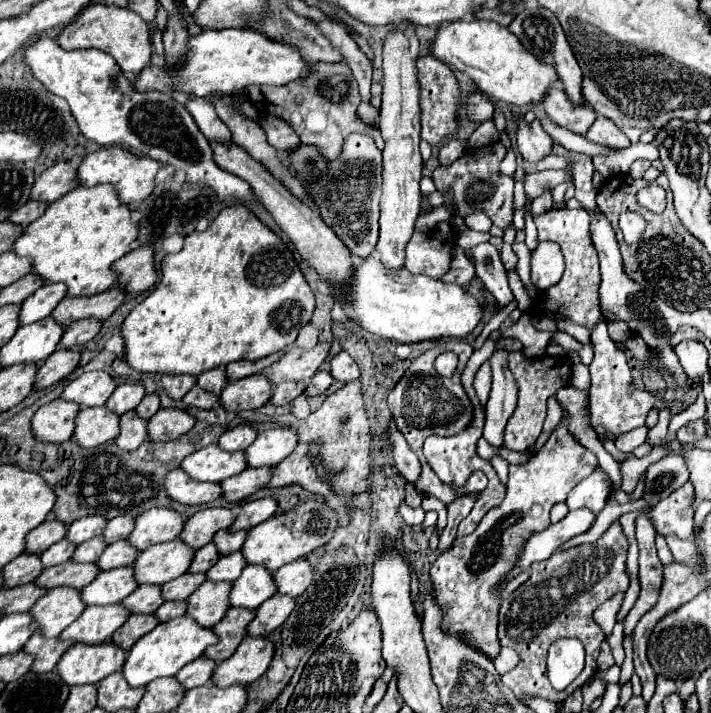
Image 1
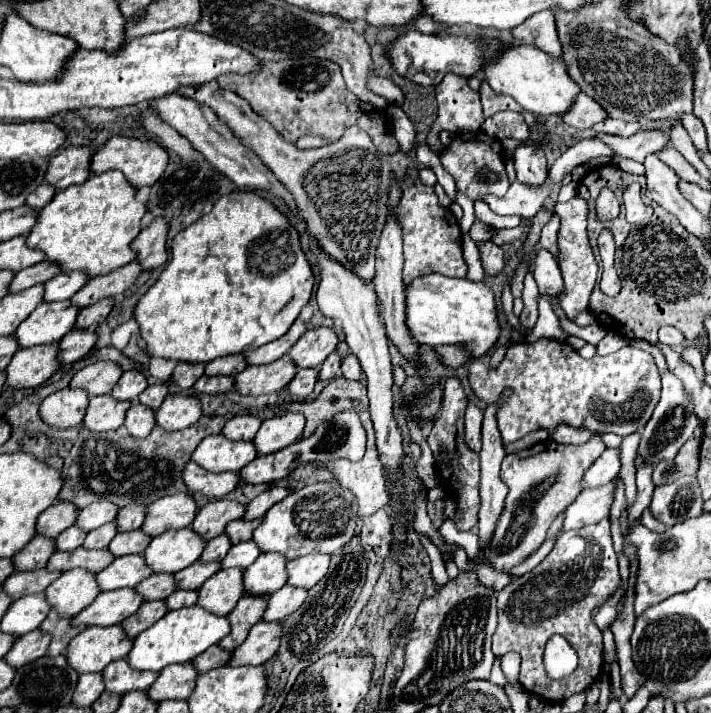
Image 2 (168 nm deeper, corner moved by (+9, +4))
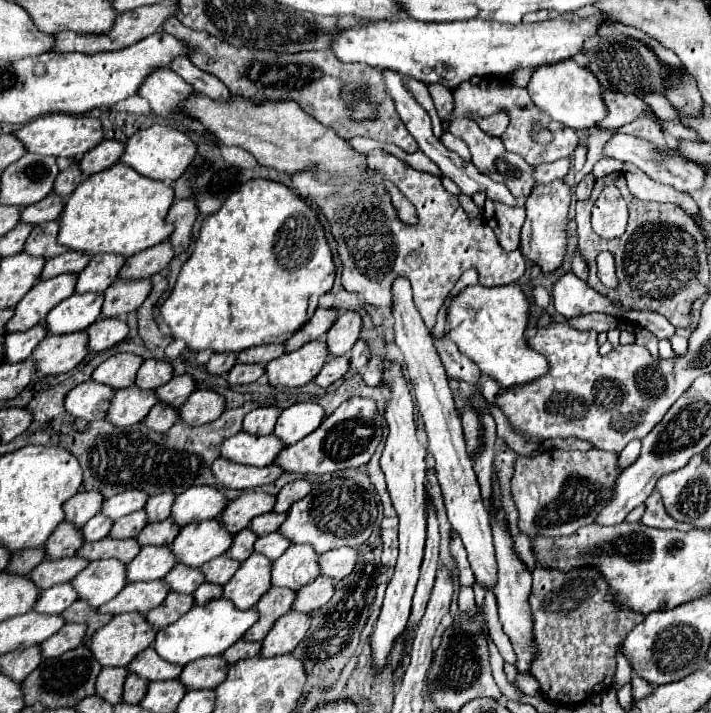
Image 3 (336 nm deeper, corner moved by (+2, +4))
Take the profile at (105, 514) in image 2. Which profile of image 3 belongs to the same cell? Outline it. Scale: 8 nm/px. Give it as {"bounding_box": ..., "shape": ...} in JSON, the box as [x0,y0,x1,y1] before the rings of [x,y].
{"bounding_box":[102,491,146,521],"shape":[[[124,491],[116,497],[110,497],[104,501],[102,505],[102,515],[110,517],[112,521],[118,521],[120,517],[128,515],[128,513],[134,513],[134,511],[140,511],[146,503],[146,493],[142,491]]]}

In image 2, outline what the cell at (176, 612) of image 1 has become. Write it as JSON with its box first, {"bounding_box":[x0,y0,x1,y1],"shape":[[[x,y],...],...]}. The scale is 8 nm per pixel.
{"bounding_box":[167,589,199,609],"shape":[[[179,589],[175,591],[171,597],[167,597],[167,605],[169,609],[181,609],[181,607],[191,607],[197,603],[199,593],[191,591],[191,589]]]}

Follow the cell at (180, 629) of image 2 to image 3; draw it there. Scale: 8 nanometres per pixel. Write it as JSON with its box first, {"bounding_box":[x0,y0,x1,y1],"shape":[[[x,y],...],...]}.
{"bounding_box":[154,599,258,665],"shape":[[[214,599],[202,607],[194,605],[176,623],[162,627],[156,633],[154,649],[164,661],[186,665],[190,661],[196,661],[208,655],[222,655],[222,651],[226,651],[232,643],[236,643],[256,621],[258,621],[258,613],[254,609],[238,611],[228,599]]]}

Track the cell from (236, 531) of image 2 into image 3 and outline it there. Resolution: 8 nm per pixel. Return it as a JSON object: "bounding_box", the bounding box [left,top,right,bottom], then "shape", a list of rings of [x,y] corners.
{"bounding_box":[250,513,286,537],"shape":[[[264,513],[264,515],[258,515],[258,517],[254,517],[254,519],[252,519],[250,529],[254,529],[254,533],[256,533],[258,537],[262,537],[262,535],[266,535],[266,533],[276,531],[276,529],[282,525],[282,521],[284,521],[284,519],[286,519],[286,515],[278,515],[278,513]]]}

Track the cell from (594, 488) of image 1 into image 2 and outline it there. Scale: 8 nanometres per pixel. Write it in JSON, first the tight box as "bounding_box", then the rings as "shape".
{"bounding_box":[583,449,621,487],"shape":[[[607,449],[593,465],[587,469],[583,477],[585,487],[599,487],[605,485],[607,481],[615,479],[621,469],[621,449]]]}

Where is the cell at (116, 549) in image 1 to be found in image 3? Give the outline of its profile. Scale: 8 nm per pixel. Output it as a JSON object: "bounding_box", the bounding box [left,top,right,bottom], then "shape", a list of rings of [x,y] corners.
{"bounding_box":[136,519,180,547],"shape":[[[170,519],[158,521],[158,523],[148,523],[146,529],[142,529],[142,533],[136,537],[136,541],[140,547],[146,547],[146,545],[162,547],[162,545],[170,545],[170,541],[178,535],[178,531],[180,529]]]}

